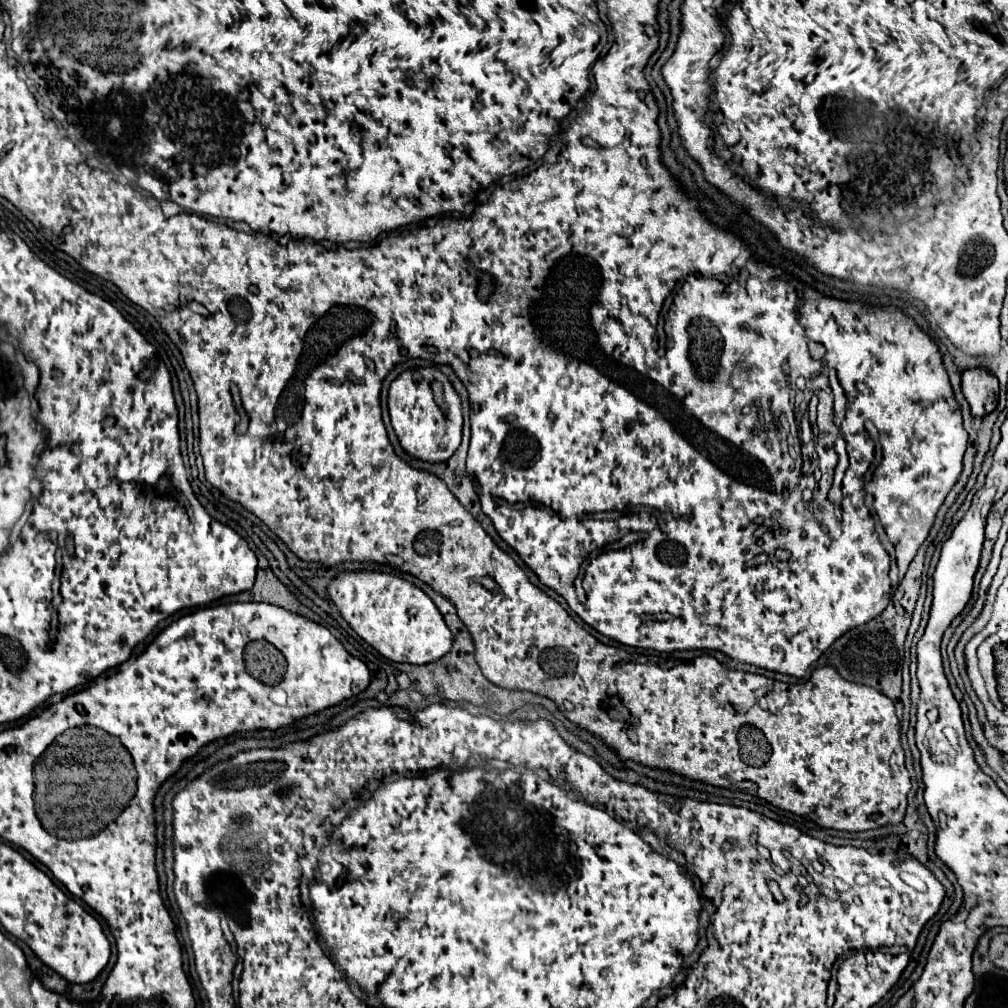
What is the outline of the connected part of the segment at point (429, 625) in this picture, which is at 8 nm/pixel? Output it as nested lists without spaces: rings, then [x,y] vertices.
[[[345,572],[329,584],[329,596],[349,626],[393,662],[429,664],[453,646],[453,634],[431,598],[407,580],[383,572]]]

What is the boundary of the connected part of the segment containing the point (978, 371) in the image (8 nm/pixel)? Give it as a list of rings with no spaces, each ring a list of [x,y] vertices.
[[[969,368],[963,372],[963,394],[973,416],[987,416],[995,410],[999,398],[999,380],[985,368]]]

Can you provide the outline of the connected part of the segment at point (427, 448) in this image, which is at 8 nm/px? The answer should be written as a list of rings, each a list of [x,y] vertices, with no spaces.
[[[437,368],[405,370],[391,382],[387,402],[399,444],[411,458],[423,462],[445,462],[459,448],[463,426],[461,400],[447,376]]]

